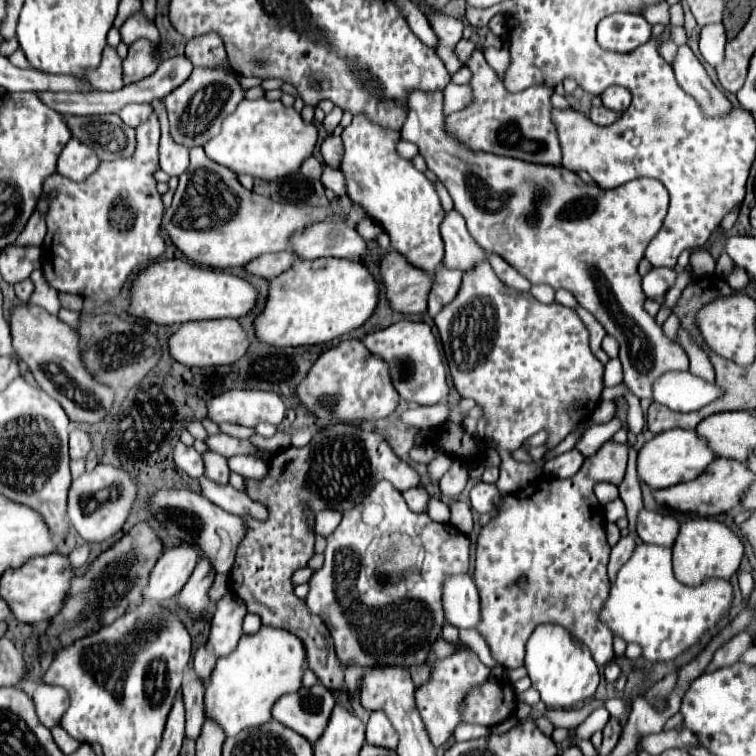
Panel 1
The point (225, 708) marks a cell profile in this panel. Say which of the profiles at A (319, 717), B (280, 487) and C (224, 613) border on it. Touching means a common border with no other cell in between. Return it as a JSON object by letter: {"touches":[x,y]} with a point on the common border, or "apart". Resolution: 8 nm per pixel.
{"A":{"touches":[279,697]},"B":{"touches":[295,636]},"C":{"touches":[232,650]}}

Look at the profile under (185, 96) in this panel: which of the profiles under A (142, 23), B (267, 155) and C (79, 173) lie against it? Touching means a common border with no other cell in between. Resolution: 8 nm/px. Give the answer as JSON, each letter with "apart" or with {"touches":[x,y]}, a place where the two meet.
{"A":"apart","B":{"touches":[222,122]},"C":"apart"}

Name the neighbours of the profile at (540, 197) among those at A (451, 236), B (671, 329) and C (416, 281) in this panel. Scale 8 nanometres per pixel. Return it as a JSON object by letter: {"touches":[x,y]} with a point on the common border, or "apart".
{"A":{"touches":[469,232]},"B":{"touches":[667,336]},"C":"apart"}

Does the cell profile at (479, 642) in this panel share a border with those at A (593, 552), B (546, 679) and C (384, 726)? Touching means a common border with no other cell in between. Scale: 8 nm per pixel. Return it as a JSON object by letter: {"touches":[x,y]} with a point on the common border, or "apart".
{"A":{"touches":[489,648]},"B":"apart","C":"apart"}

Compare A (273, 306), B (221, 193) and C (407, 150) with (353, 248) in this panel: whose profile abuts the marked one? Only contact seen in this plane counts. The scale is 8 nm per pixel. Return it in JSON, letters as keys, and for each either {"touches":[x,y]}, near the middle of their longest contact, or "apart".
{"A":{"touches":[332,257]},"B":{"touches":[307,227]},"C":"apart"}

